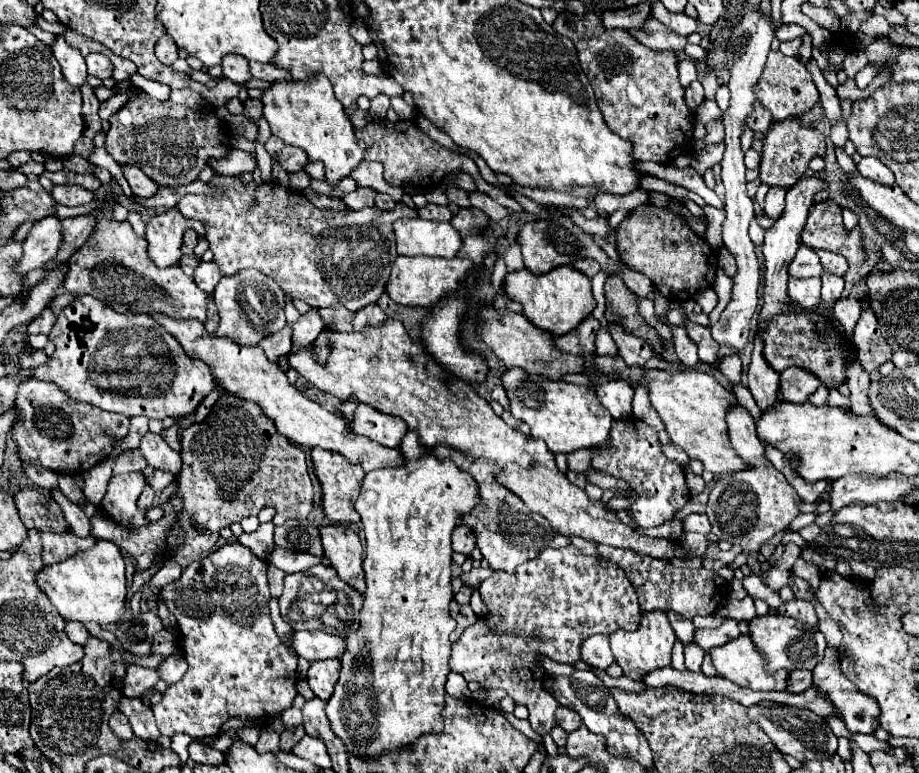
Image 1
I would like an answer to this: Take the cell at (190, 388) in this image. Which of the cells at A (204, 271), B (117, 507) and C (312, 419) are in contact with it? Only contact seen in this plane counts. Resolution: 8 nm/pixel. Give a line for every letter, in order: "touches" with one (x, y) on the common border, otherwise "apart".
A: apart
B: apart
C: touches (183, 348)

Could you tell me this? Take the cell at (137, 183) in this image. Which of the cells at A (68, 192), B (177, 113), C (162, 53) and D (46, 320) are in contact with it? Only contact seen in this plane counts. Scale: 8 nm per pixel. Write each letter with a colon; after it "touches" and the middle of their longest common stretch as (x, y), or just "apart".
A: apart
B: touches (144, 173)
C: apart
D: apart

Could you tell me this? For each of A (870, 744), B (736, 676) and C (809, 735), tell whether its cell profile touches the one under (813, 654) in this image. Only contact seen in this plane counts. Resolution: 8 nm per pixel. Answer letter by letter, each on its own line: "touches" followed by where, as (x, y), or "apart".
A: apart
B: touches (763, 658)
C: apart

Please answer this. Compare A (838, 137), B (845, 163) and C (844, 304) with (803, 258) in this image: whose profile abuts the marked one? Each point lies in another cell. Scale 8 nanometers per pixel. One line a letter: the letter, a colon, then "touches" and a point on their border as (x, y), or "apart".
A: apart
B: apart
C: apart

